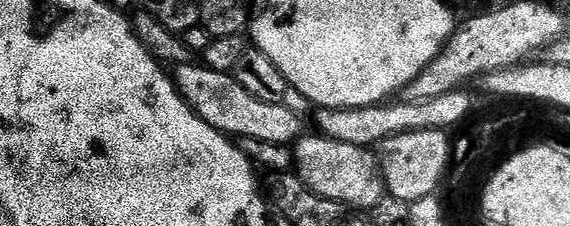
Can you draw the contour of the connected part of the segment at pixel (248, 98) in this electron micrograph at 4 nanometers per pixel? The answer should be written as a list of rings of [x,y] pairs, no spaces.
[[[193,61],[181,63],[172,77],[183,100],[193,108],[196,116],[200,116],[200,120],[212,124],[212,128],[238,140],[251,138],[281,146],[290,146],[303,137],[302,118],[290,104],[264,104],[264,100],[256,100],[256,96],[240,88],[233,74],[216,72],[205,64],[194,65]]]

